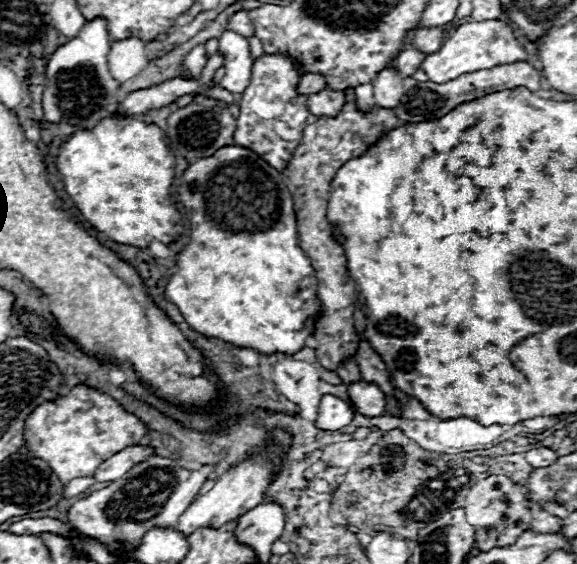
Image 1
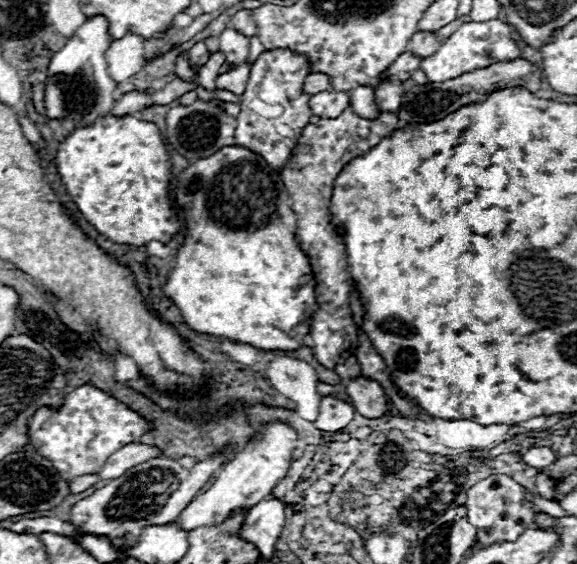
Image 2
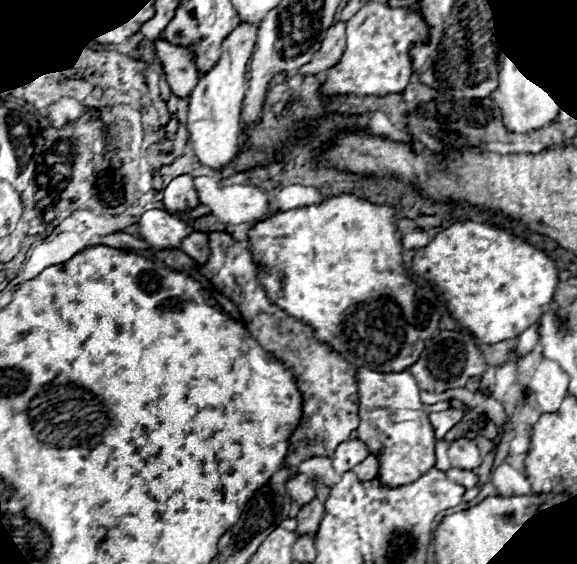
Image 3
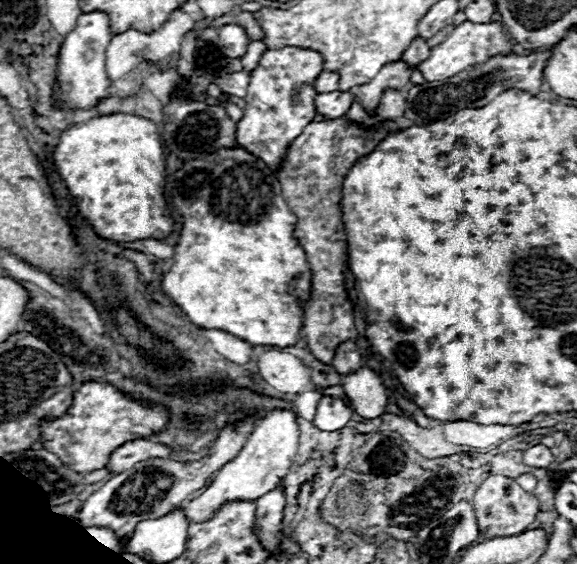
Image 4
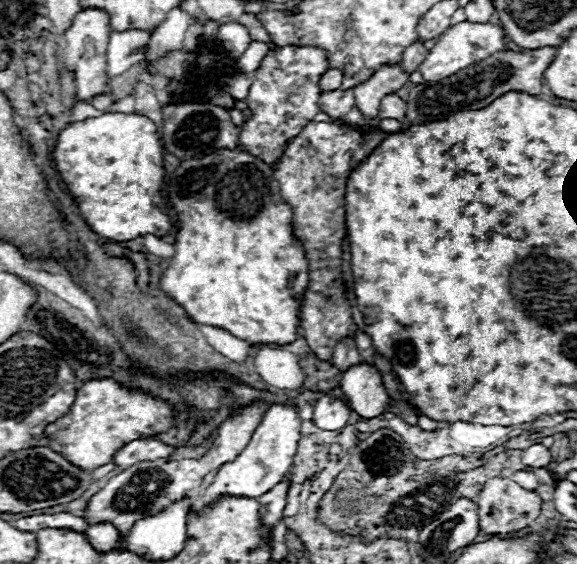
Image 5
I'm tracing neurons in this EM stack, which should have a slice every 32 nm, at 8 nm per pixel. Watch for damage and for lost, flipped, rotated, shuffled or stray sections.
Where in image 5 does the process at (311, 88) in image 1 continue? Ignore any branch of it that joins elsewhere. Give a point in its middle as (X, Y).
(332, 80)

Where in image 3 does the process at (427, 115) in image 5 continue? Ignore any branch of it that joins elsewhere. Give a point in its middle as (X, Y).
(269, 507)

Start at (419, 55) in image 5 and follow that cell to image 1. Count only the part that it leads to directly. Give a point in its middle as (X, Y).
(427, 41)

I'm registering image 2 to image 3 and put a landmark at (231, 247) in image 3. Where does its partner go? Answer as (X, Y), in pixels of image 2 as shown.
(318, 342)

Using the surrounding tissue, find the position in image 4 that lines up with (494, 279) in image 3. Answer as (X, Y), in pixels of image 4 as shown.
(114, 174)

